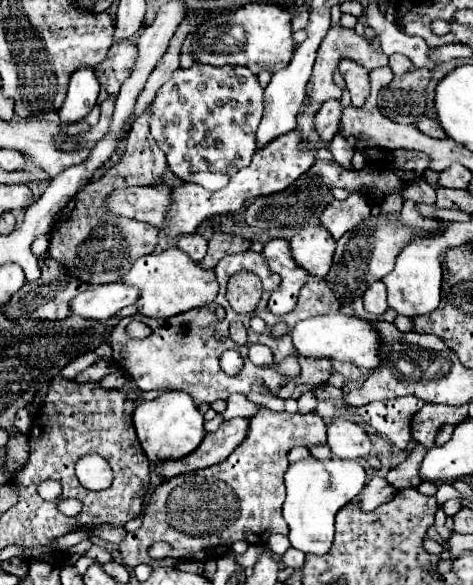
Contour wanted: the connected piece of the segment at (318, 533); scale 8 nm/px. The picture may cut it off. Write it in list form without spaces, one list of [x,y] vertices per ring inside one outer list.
[[[315,458],[291,464],[285,472],[287,500],[283,504],[283,518],[289,524],[289,542],[293,548],[311,554],[325,554],[333,544],[335,514],[349,504],[365,486],[365,470],[355,460],[331,458],[319,462]]]

